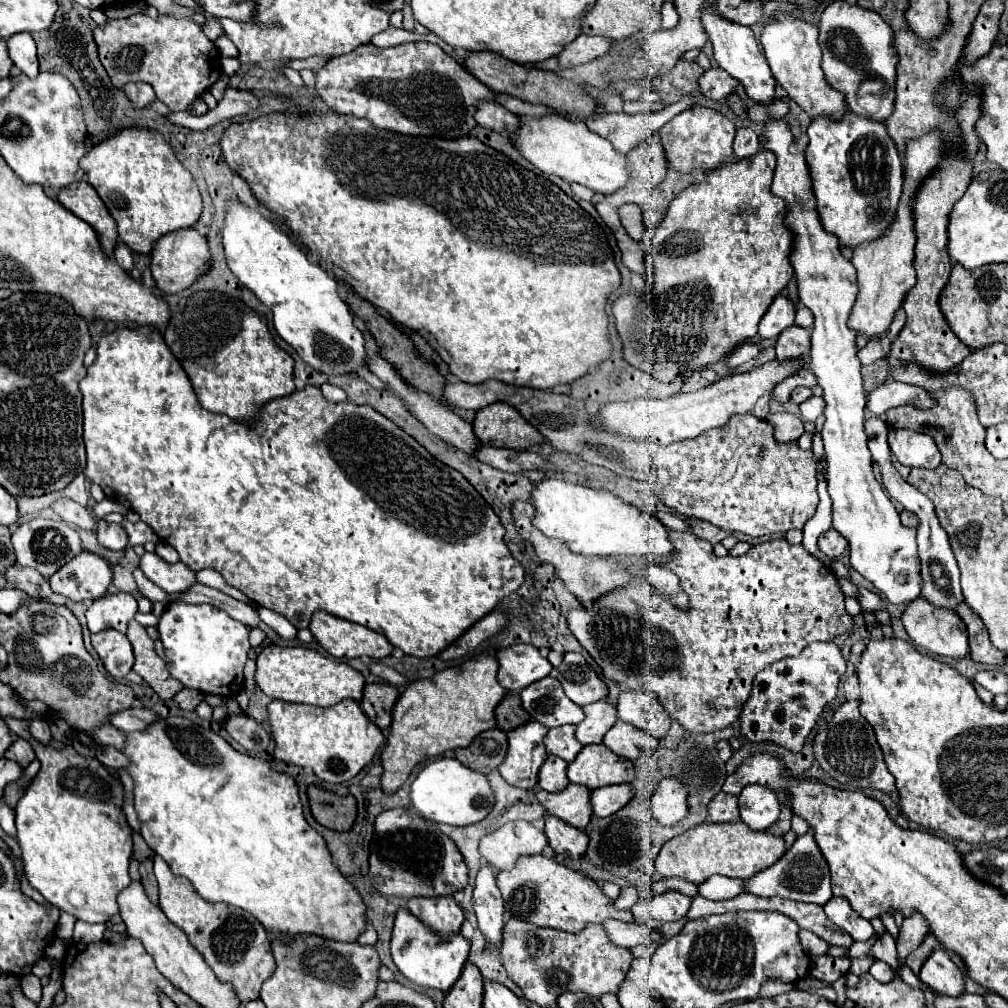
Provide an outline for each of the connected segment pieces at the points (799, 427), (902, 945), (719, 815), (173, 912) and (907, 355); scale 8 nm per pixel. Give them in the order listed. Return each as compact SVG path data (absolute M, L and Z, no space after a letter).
M768 413L766 417L774 429L776 429L776 439L778 441L792 441L792 439L798 439L802 433L804 433L804 423L798 415L792 415L792 413Z
M914 911L910 917L906 917L900 927L900 935L898 935L900 959L904 959L904 955L912 953L928 935L930 935L930 925L918 911Z
M720 791L720 793L710 801L710 805L708 805L708 815L710 815L710 821L714 821L714 823L740 821L738 797Z
M154 857L154 873L160 885L160 907L164 915L178 925L190 939L190 943L204 955L206 963L214 969L218 979L234 985L242 1001L254 1001L260 997L262 983L274 973L274 957L266 929L248 911L236 909L226 903L210 903L202 899L186 877L172 875L168 863L162 857Z
M950 155L942 161L942 167L932 173L930 179L920 187L918 197L914 201L914 219L916 219L916 257L914 269L918 273L918 283L904 299L904 311L908 315L904 329L896 337L890 347L890 357L898 357L900 363L922 363L930 371L946 373L956 367L966 355L970 355L970 347L966 347L948 327L938 299L942 289L948 283L952 263L946 255L946 219L950 207L964 195L968 183L972 179L972 163L962 159L960 155Z

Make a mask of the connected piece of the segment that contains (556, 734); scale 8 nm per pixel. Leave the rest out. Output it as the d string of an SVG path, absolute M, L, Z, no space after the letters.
M562 725L562 727L552 727L546 735L546 747L548 753L554 753L562 757L564 761L574 761L576 755L582 751L582 743L576 739L576 725Z

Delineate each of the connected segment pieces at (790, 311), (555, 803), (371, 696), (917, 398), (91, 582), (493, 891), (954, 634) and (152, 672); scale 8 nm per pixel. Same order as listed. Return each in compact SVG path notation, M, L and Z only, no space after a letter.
M782 291L770 305L770 309L766 311L766 315L760 321L758 333L762 335L762 339L772 339L778 337L786 327L790 327L794 323L794 315L796 315L796 305L788 299L788 295Z
M570 783L560 793L546 793L544 789L538 789L538 801L546 807L546 813L556 815L558 819L570 823L572 827L584 829L590 823L592 807L590 807L590 789L584 785Z
M372 683L364 687L364 699L370 701L372 705L372 713L370 719L374 725L378 725L380 729L388 729L390 721L392 721L392 707L398 699L400 691L396 687L392 687L390 683Z
M888 381L866 395L868 411L878 417L886 415L888 409L898 407L902 403L914 403L920 409L930 409L934 405L934 399L930 399L926 389L922 387L910 387L906 383L894 383L894 381Z
M82 551L62 565L48 581L54 593L72 601L90 603L106 593L112 583L112 567L104 557Z
M482 867L476 875L474 911L478 917L478 929L482 931L484 939L498 947L504 929L504 901L500 889L496 887L496 875L488 867Z
M914 599L906 607L906 611L902 615L902 623L904 623L910 639L914 641L914 645L918 645L930 653L954 657L954 659L964 659L970 655L966 627L964 627L962 619L952 611L938 611L938 609L932 609L928 603L922 603L922 599Z
M134 619L128 623L128 639L134 647L134 655L136 655L136 663L134 663L134 671L162 697L162 699L172 699L184 685L178 683L178 679L174 679L170 675L170 671L166 669L166 663L156 655L154 651L154 641L148 637L146 629L136 623Z

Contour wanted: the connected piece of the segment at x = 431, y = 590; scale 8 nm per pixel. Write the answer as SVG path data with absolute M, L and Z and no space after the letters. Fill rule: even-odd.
M152 325L128 329L118 327L104 335L96 347L96 361L88 367L88 375L80 381L84 395L84 443L86 443L86 477L100 485L110 501L132 509L140 519L154 529L154 533L172 545L180 561L190 569L200 571L206 567L222 573L228 585L240 589L248 599L260 607L276 611L296 627L308 629L314 611L326 611L334 617L366 625L378 633L384 633L388 641L412 657L434 657L454 643L468 627L488 615L504 597L514 593L524 583L524 567L510 555L504 543L504 527L492 507L470 487L470 483L458 475L452 467L438 463L422 445L406 435L396 423L374 411L370 405L354 405L352 401L330 403L324 399L320 387L306 385L302 391L294 391L286 397L268 401L268 427L266 431L252 427L246 421L236 421L226 415L216 415L200 407L198 397L192 389L186 371L174 353L166 347L164 337ZM344 463L350 463L346 475Z

